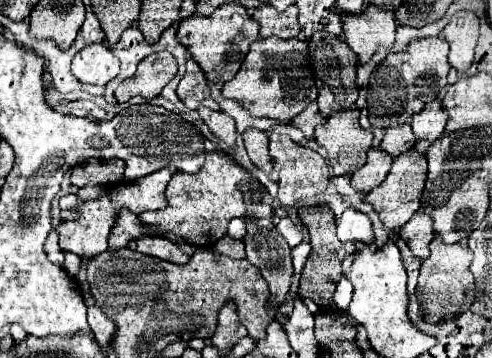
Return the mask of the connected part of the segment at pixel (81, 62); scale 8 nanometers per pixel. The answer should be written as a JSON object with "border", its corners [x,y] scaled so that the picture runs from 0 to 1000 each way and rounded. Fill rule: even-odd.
{"border":[[[179,126],[150,154],[146,209],[163,232],[215,237],[240,209],[240,165],[211,126]]]}

